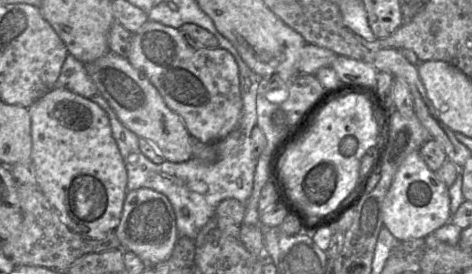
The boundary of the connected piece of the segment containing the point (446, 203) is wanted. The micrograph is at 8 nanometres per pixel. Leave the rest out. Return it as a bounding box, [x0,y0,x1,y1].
[382,150,451,241]

